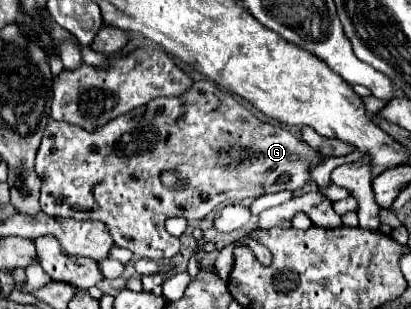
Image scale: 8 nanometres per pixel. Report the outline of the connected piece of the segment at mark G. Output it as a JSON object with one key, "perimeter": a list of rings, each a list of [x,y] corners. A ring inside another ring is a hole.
{"perimeter":[[[202,80],[202,82],[194,82],[184,94],[180,96],[172,96],[172,98],[154,98],[148,104],[134,108],[128,114],[122,114],[114,120],[110,120],[106,126],[98,128],[96,132],[84,132],[78,126],[72,126],[68,122],[56,122],[50,120],[44,136],[42,136],[42,144],[40,150],[36,154],[36,172],[42,176],[42,196],[40,196],[40,206],[42,212],[46,212],[48,216],[68,216],[74,220],[100,220],[108,226],[116,246],[120,248],[128,248],[132,250],[136,256],[140,258],[148,258],[148,260],[164,260],[164,258],[172,258],[174,254],[178,254],[180,250],[180,239],[176,236],[170,236],[164,228],[164,222],[172,216],[190,216],[190,218],[200,218],[210,214],[212,210],[216,210],[220,204],[244,204],[250,202],[262,194],[270,194],[270,192],[280,192],[280,190],[300,190],[308,180],[310,180],[310,172],[312,168],[316,168],[322,160],[326,160],[326,156],[320,156],[320,152],[316,152],[314,148],[308,148],[308,144],[304,144],[304,140],[294,138],[288,130],[284,130],[280,124],[270,124],[270,122],[262,122],[258,120],[248,108],[244,108],[234,96],[230,96],[226,90],[222,90],[220,86],[216,86],[212,80]],[[164,172],[176,172],[178,178],[178,186],[176,188],[168,188],[162,184],[160,176]]]}

